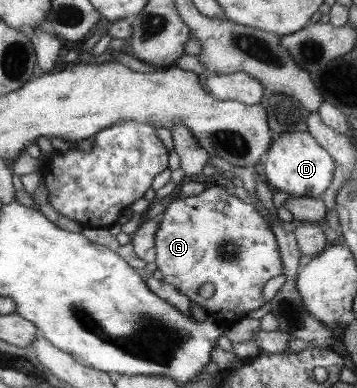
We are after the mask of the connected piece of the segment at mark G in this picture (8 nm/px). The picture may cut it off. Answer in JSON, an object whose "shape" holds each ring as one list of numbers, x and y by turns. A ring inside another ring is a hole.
{"shape":[[213,184,196,196,174,200,160,216,158,224,154,240,156,265,165,283,176,287,190,301,203,307,225,328,244,316,258,315,266,309,262,289,269,279,282,274,282,261,275,234,253,203,230,194,223,186],[203,283,212,283,215,287,208,299,199,294]]}

